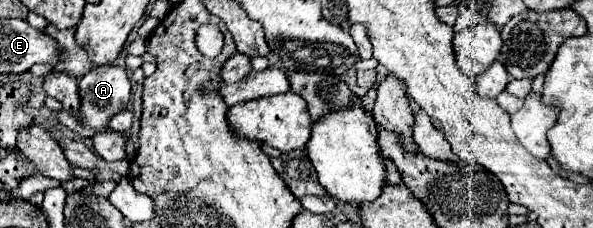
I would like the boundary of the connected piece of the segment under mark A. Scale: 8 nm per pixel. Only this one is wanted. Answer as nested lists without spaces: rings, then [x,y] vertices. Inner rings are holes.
[[[104,66],[92,68],[78,82],[82,96],[82,114],[84,124],[102,130],[108,120],[122,112],[131,96],[131,81],[126,68],[122,66]]]

